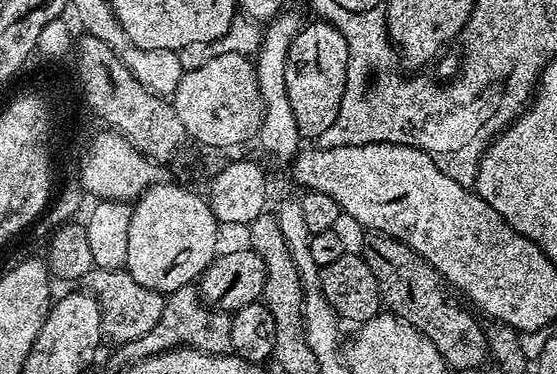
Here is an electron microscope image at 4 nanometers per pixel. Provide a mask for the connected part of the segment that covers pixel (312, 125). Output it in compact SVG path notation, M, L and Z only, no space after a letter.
M307 22L299 27L284 65L284 85L292 105L292 117L296 117L299 136L303 140L310 139L306 141L318 141L337 121L348 73L348 41L344 41L340 29L333 23L321 22Z

